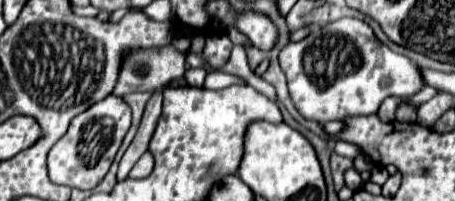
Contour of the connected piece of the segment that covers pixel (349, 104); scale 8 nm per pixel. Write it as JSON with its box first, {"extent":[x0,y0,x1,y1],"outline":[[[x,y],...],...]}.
{"extent":[278,17,424,123],"outline":[[[352,17],[336,19],[314,29],[306,39],[288,43],[278,59],[296,109],[318,123],[340,121],[346,115],[372,115],[386,97],[408,97],[424,85],[416,63],[380,43],[370,25]]]}

